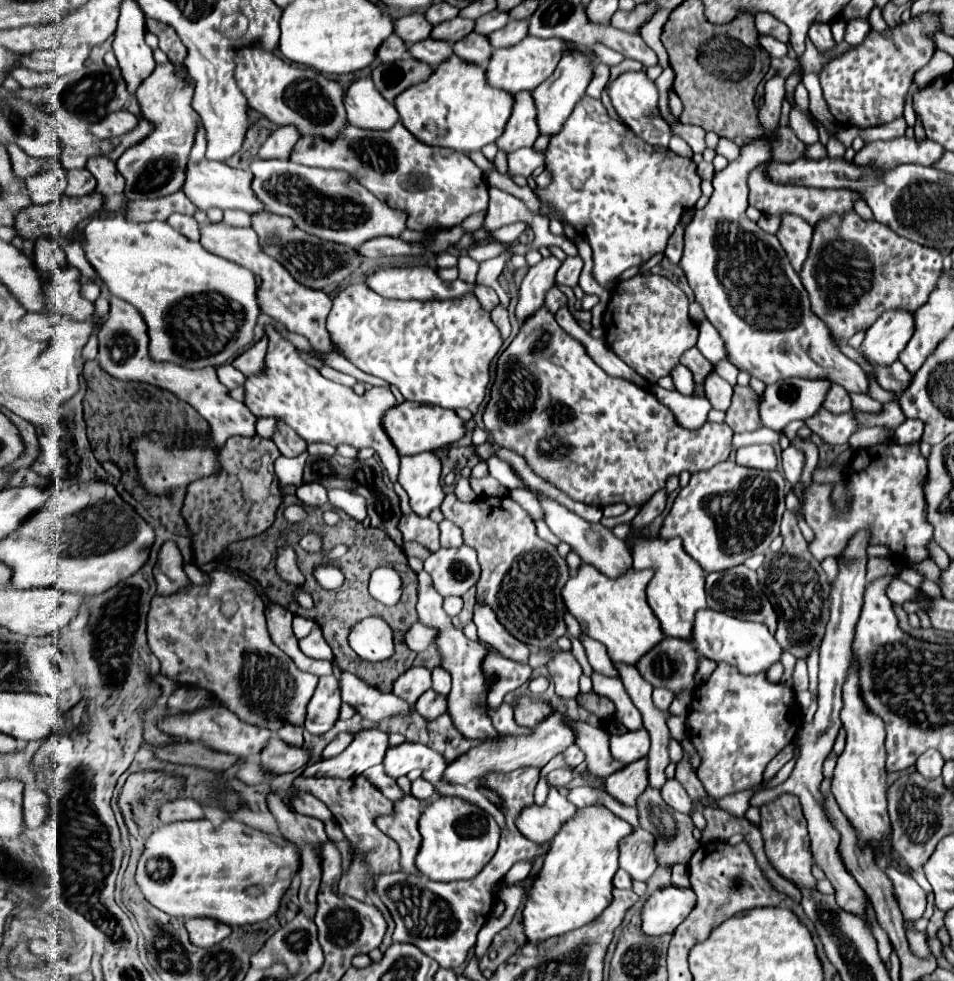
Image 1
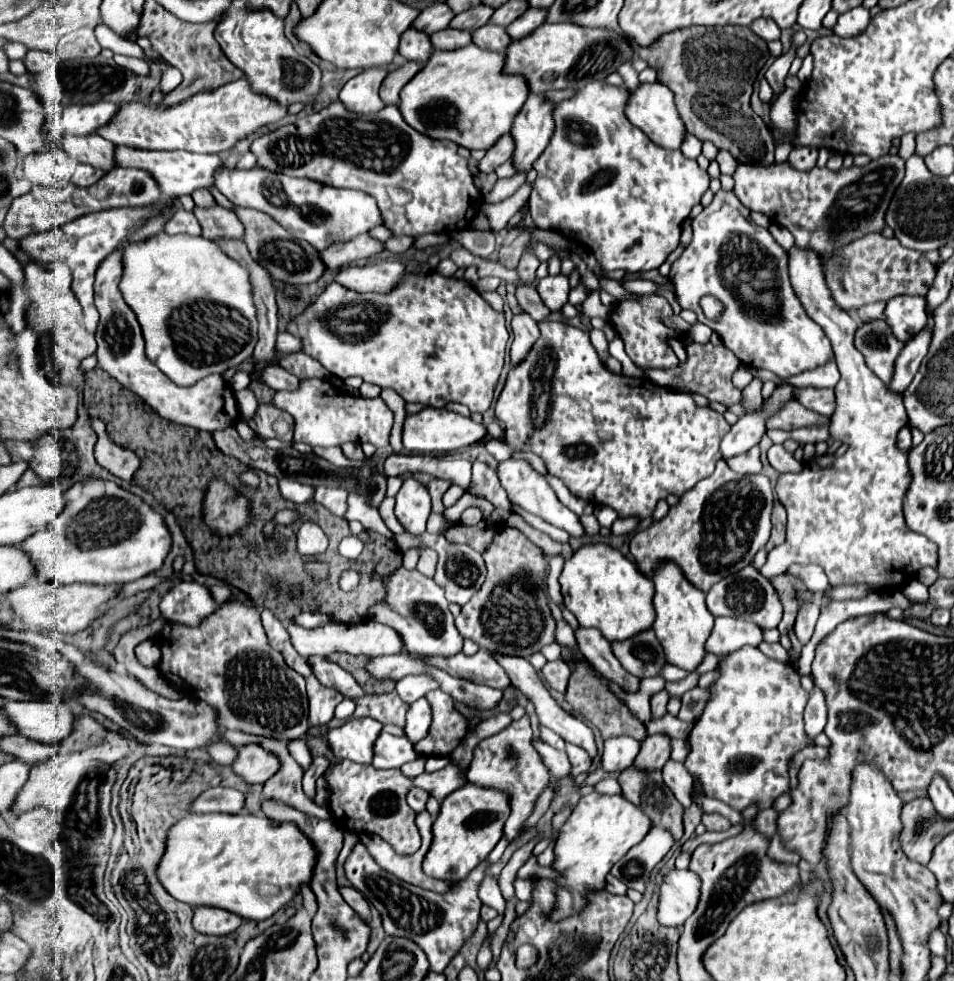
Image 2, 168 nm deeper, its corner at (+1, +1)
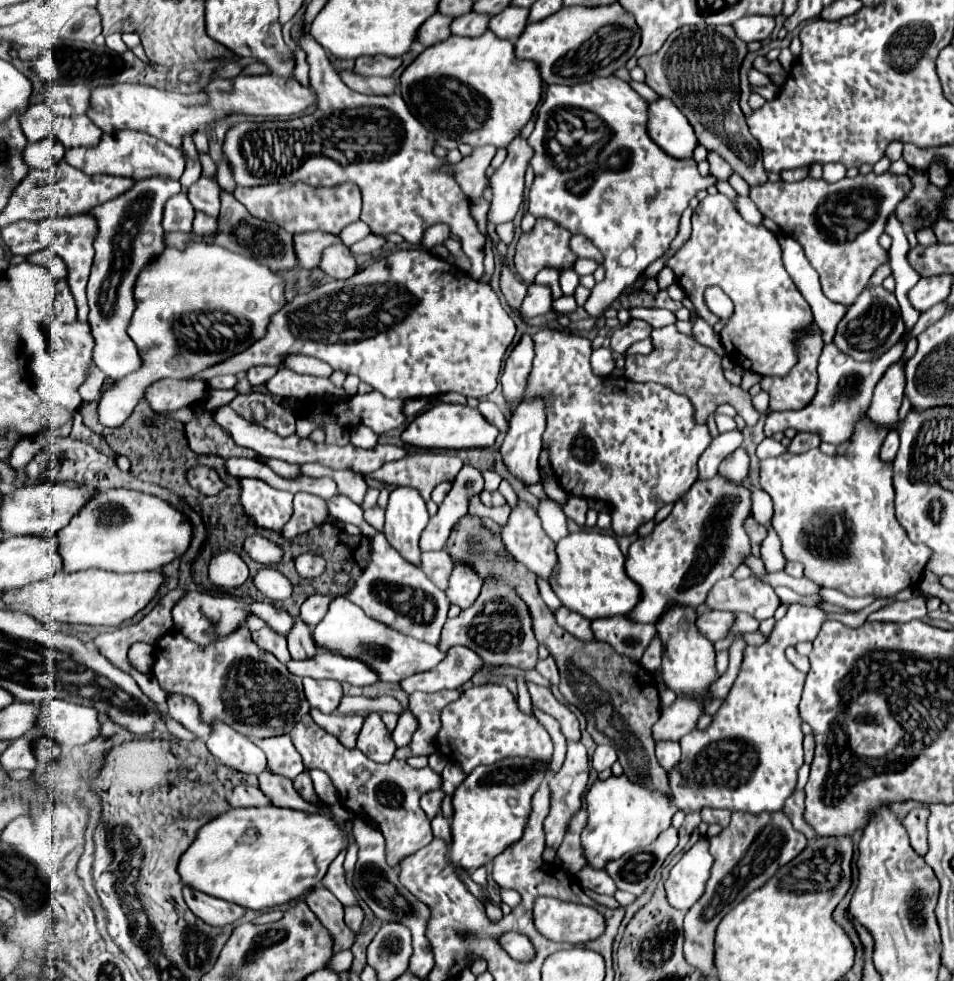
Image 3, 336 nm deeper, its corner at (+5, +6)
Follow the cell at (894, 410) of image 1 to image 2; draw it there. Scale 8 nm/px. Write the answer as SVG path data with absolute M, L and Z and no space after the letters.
M793 247L789 251L789 273L807 315L823 327L833 345L841 379L835 385L837 409L831 417L831 435L843 441L847 451L829 467L809 462L803 463L799 473L779 475L775 493L787 509L787 539L769 551L761 575L771 579L783 575L793 563L815 563L823 567L833 587L863 583L875 593L903 589L917 577L919 569L937 565L937 547L927 537L909 531L901 513L901 501L905 489L909 489L907 453L901 453L895 445L899 429L909 423L903 401L885 389L883 381L867 369L861 353L853 349L857 323L837 307L817 253L801 253Z

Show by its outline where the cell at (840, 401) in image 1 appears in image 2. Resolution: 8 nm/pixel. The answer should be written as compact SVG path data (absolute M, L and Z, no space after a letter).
M797 387L793 389L793 397L795 401L799 401L803 407L831 417L833 409L835 409L835 393L833 389L813 389L813 387Z

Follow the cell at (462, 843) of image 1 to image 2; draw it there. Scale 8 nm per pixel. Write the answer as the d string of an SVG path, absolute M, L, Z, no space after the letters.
M465 783L461 789L453 791L441 805L441 813L433 823L433 843L423 861L423 871L429 877L461 881L479 863L487 859L493 847L503 837L505 821L511 813L511 795L499 789L477 787Z

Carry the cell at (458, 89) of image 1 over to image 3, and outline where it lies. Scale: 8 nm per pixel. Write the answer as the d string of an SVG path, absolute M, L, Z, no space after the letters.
M491 32L477 38L449 36L435 46L425 48L411 66L401 74L401 94L413 116L429 128L437 138L451 138L469 146L493 144L495 148L505 148L513 136L527 124L533 110L541 100L541 76L535 62L519 60L513 54L513 44L501 40Z

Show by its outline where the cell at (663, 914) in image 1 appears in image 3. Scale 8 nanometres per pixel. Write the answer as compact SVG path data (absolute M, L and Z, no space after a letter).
M707 840L697 842L681 856L681 860L669 870L669 878L665 880L665 894L673 908L685 912L701 898L711 864L713 856L709 854Z

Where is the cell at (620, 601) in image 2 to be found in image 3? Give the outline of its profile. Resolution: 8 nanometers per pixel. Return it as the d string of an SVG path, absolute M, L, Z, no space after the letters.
M579 530L557 544L557 564L551 574L551 588L565 608L587 620L627 616L641 602L641 590L633 580L629 580L623 564L625 556L613 536L595 530Z

